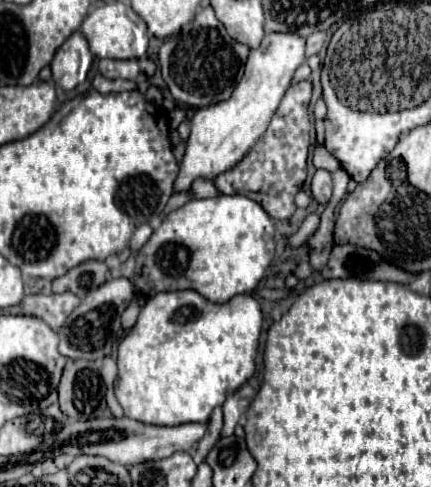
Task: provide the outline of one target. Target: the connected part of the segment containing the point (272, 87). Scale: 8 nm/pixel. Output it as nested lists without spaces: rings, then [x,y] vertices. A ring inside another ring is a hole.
[[[267,33],[259,49],[249,53],[245,75],[241,83],[233,89],[231,97],[201,107],[191,119],[191,135],[187,139],[185,155],[179,163],[179,173],[173,185],[175,193],[191,195],[191,183],[197,179],[215,181],[217,175],[233,169],[265,133],[273,113],[277,111],[295,69],[305,63],[305,39],[295,37],[295,33]]]

